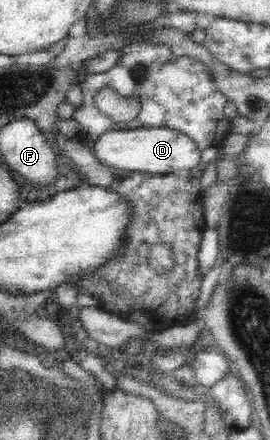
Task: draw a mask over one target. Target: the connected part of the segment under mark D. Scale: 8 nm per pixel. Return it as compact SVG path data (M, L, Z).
M161 127L107 130L99 134L90 148L101 165L126 173L171 174L181 169L190 170L198 164L201 152L184 133Z

